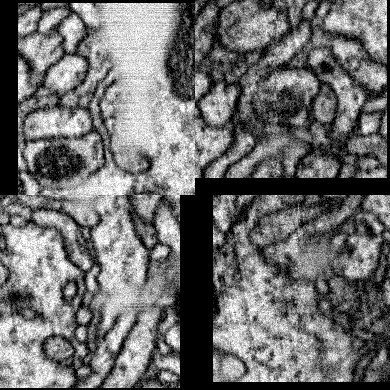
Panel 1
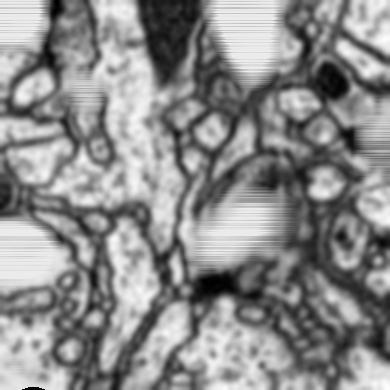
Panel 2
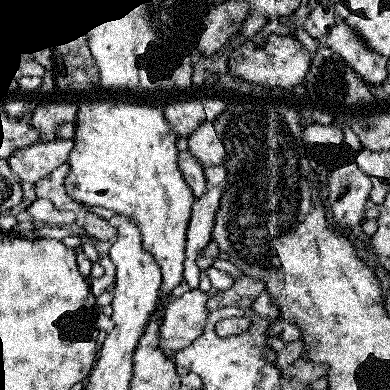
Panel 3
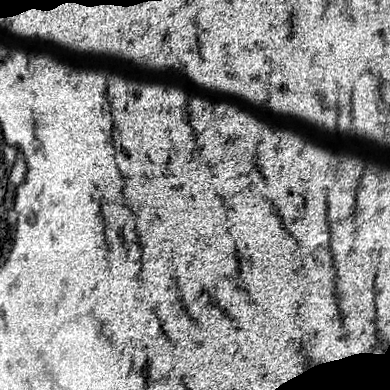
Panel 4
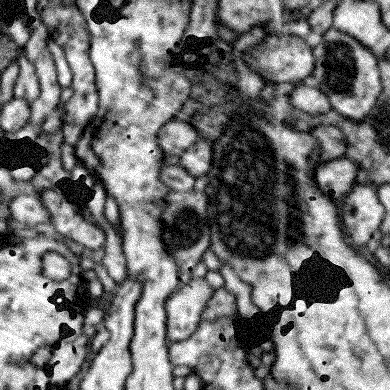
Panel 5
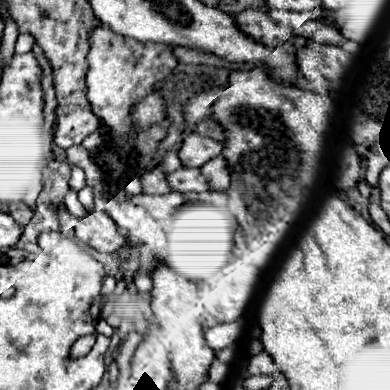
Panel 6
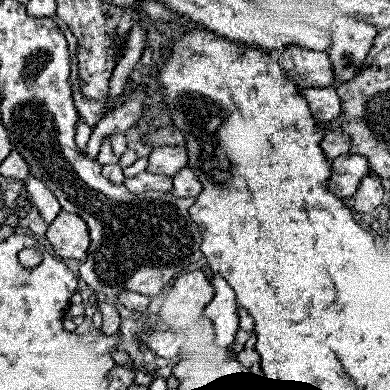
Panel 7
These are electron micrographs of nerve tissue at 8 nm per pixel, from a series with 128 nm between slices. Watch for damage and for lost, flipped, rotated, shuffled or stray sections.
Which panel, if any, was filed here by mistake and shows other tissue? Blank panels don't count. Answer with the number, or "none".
4

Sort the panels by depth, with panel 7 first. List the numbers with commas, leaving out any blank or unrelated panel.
7, 6, 5, 3, 2, 1

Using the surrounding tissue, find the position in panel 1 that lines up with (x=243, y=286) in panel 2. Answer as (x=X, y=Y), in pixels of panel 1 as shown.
(x=261, y=278)

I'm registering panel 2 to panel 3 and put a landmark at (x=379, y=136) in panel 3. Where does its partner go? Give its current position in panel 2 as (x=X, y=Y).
(x=388, y=174)

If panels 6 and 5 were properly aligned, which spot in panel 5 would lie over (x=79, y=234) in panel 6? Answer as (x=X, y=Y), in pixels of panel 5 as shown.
(x=57, y=234)

